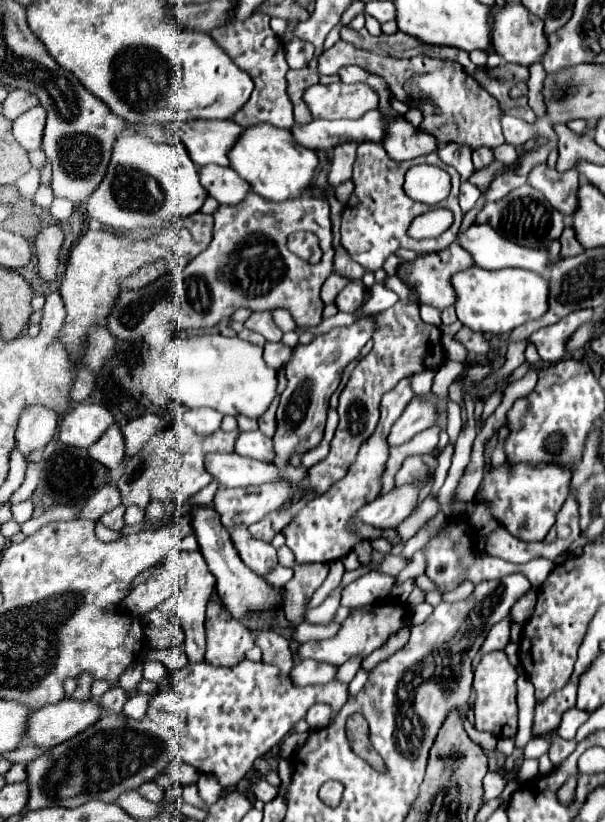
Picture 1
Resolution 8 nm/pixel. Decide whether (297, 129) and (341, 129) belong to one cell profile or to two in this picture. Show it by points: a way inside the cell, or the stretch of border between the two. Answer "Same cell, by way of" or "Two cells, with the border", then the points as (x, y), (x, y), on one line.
Same cell, by way of (330, 128)

